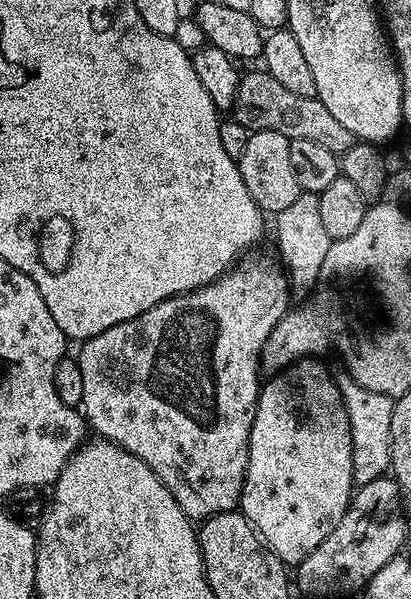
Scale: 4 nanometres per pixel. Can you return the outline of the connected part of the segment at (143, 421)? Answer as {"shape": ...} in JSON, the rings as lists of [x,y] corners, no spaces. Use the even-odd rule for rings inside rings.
{"shape":[[[251,252],[243,256],[233,267],[226,270],[221,277],[204,287],[194,289],[191,293],[181,293],[175,297],[164,299],[156,303],[156,307],[148,307],[136,319],[128,319],[124,323],[116,323],[116,327],[108,327],[108,331],[100,331],[100,335],[90,337],[77,346],[76,360],[80,367],[82,382],[84,383],[83,401],[80,406],[89,428],[94,429],[101,438],[116,443],[124,449],[136,455],[172,491],[176,503],[192,519],[205,519],[217,513],[228,513],[239,508],[242,500],[242,488],[244,487],[244,475],[248,467],[248,455],[250,454],[250,436],[252,435],[252,423],[256,415],[256,403],[260,392],[260,366],[262,363],[262,348],[272,335],[276,323],[286,314],[292,305],[292,290],[290,280],[286,277],[286,270],[281,260],[273,252]]]}

